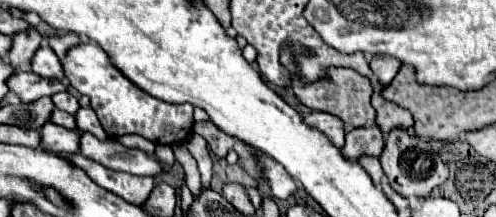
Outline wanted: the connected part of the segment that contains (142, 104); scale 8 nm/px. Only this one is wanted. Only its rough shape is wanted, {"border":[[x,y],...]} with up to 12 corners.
{"border":[[94,41],[66,51],[64,77],[106,133],[174,145],[192,105],[138,89]]}

